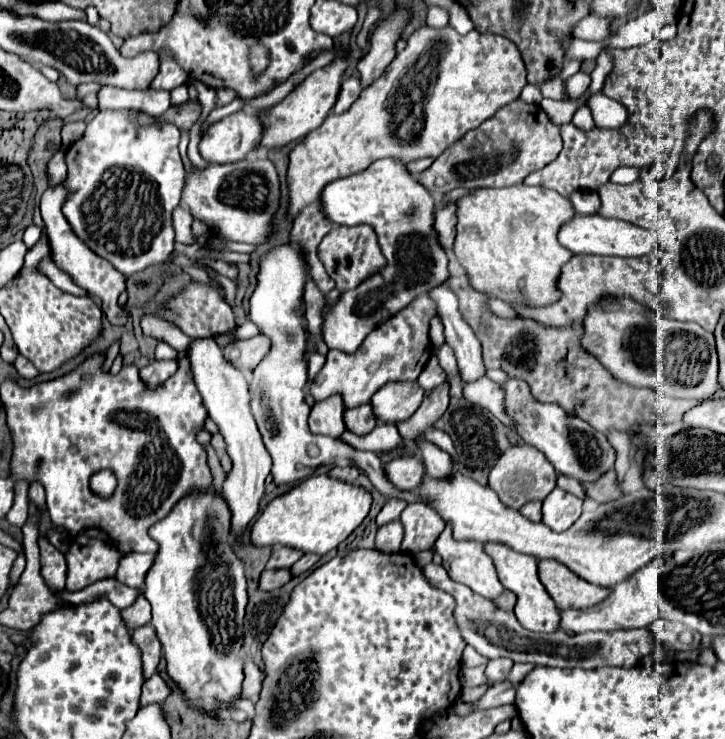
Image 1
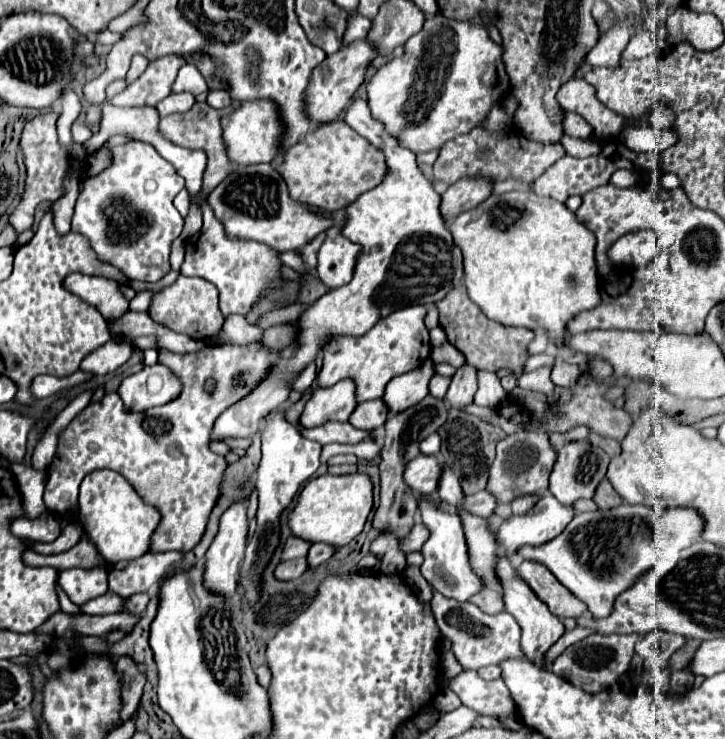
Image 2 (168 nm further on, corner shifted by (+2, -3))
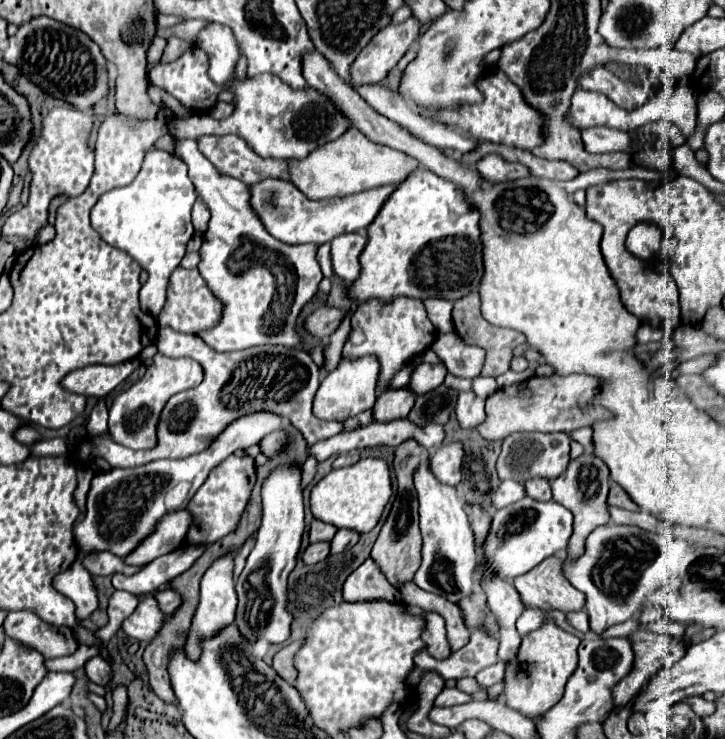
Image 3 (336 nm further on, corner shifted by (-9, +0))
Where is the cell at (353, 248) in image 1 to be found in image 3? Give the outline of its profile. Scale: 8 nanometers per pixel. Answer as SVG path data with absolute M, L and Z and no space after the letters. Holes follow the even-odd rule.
M342 234L332 240L334 272L348 284L360 276L360 252L364 244L366 238L360 234Z

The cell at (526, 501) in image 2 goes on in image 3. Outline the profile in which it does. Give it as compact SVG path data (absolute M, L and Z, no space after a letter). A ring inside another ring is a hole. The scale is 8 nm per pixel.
M532 478L524 482L526 486L526 494L534 500L552 500L552 490L550 490L550 482L544 478Z

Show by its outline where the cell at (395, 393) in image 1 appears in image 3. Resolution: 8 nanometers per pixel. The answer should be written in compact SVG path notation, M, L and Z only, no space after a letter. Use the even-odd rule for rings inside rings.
M422 362L422 364L414 370L408 388L410 388L414 394L430 392L430 390L438 388L438 386L444 382L446 374L448 374L448 370L446 370L442 364L428 364L428 362Z

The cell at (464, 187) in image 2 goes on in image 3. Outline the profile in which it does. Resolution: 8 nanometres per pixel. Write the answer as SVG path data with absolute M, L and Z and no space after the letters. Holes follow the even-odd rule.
M484 156L484 160L480 160L476 168L482 174L482 178L490 182L510 182L530 176L528 168L524 168L522 164L512 164L502 156Z

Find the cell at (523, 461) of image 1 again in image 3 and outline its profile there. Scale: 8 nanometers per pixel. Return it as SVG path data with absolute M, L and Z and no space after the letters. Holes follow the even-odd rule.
M518 432L504 440L502 452L496 462L496 472L498 472L500 480L512 478L518 482L526 482L528 478L536 478L536 476L554 480L556 476L560 476L566 470L568 462L570 462L570 436L568 434L564 434L564 432L556 432L556 434Z

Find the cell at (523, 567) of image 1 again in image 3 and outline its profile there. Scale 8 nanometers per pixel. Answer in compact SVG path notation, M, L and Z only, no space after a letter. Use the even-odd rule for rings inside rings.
M544 624L542 628L522 636L520 648L516 650L516 660L506 664L504 672L504 702L534 720L546 714L564 696L564 686L578 666L578 646L580 638L560 630L554 624Z

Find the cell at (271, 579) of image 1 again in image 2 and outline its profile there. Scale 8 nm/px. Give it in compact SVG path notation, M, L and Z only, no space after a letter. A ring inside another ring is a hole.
M301 557L301 559L291 559L291 561L283 561L277 565L275 569L275 577L281 579L281 581L289 581L289 579L297 579L305 573L307 569L307 559Z

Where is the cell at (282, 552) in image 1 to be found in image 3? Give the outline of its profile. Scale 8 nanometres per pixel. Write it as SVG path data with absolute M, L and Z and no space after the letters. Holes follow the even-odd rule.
M314 518L312 526L310 526L310 542L320 542L320 540L332 540L332 536L336 534L336 526L320 522Z

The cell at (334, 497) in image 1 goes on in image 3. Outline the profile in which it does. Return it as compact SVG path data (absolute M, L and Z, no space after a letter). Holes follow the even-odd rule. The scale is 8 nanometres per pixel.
M364 458L352 466L332 470L314 488L310 498L310 508L314 518L334 524L336 528L354 528L360 534L370 532L386 508L392 496L392 480L388 462L382 458Z

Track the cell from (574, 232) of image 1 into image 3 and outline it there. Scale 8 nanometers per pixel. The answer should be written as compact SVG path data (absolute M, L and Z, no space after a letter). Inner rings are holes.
M636 224L632 230L630 230L630 240L626 242L626 248L636 256L636 258L642 258L642 260L648 260L652 258L654 254L658 254L660 250L660 240L662 240L662 232L658 226L654 224Z

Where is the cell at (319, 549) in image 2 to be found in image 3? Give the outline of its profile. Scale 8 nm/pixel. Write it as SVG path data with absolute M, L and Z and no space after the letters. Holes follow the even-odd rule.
M340 528L332 540L332 554L340 554L348 548L352 548L360 540L360 532L350 528Z

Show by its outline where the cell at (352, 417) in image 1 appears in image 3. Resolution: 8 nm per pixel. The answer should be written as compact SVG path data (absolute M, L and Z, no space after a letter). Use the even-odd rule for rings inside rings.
M410 388L382 392L374 404L374 418L378 422L390 422L390 420L406 418L408 412L412 410L414 400L416 400L416 396L412 394Z

